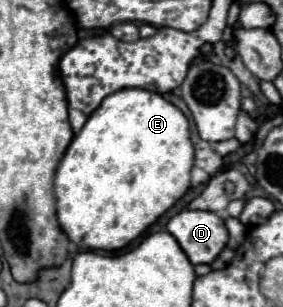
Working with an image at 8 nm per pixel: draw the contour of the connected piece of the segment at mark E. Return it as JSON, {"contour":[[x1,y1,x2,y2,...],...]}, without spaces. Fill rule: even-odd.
{"contour":[[119,90,89,116,53,174,59,224,85,250,121,250,183,198,191,166,193,144,183,112,157,92]]}

